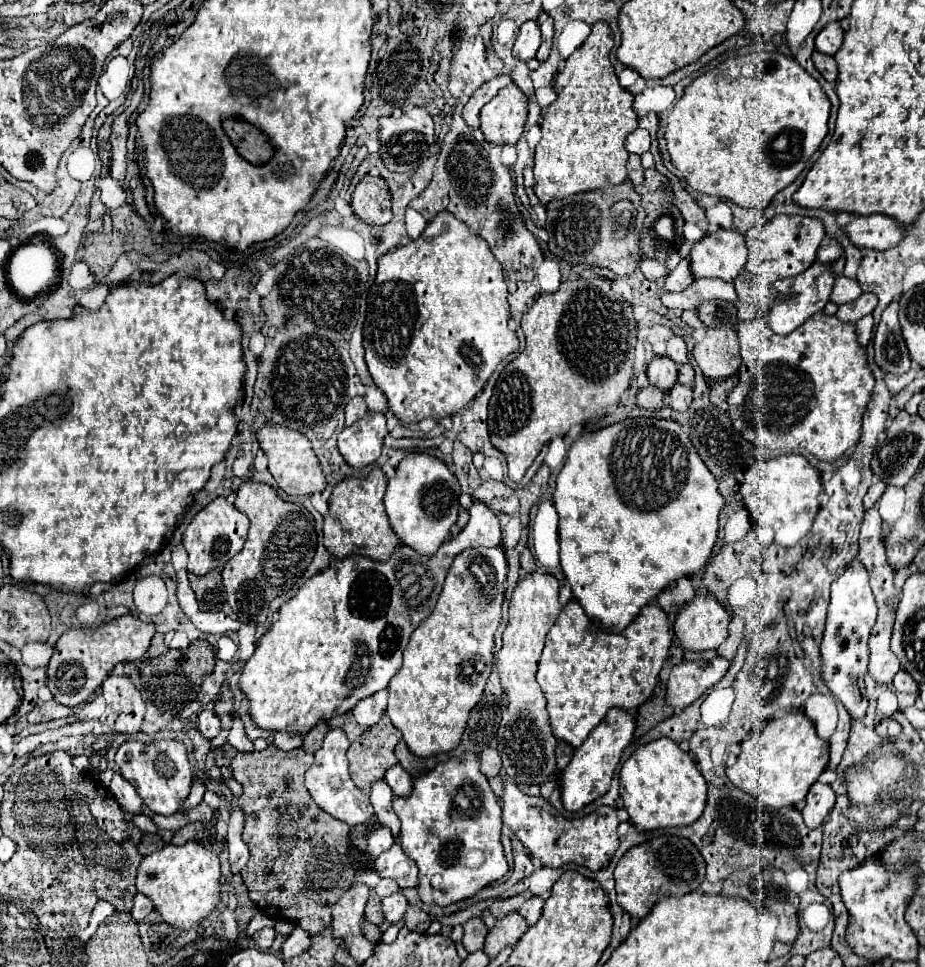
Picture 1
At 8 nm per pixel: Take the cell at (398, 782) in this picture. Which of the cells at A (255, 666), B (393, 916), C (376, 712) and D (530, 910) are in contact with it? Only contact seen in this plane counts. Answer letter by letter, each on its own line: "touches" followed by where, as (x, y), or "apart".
A: apart
B: apart
C: apart
D: apart

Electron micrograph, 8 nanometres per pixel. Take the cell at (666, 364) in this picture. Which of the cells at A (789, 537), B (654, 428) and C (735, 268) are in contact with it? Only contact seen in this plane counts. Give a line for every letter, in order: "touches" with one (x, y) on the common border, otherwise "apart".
A: apart
B: apart
C: apart

